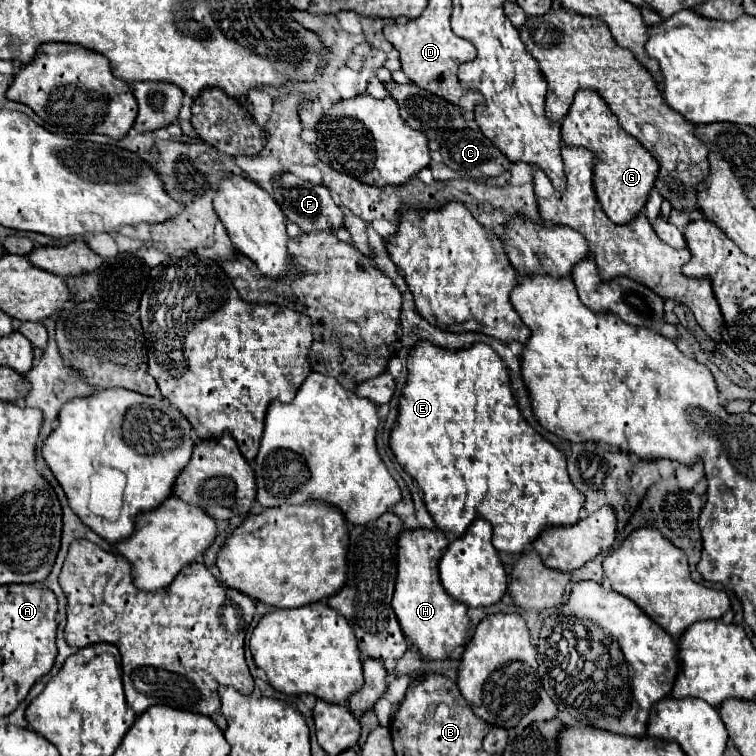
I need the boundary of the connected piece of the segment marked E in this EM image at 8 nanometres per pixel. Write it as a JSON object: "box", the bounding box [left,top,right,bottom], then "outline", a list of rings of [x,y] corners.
{"box":[389,344,583,554],"outline":[[[417,344],[409,354],[407,368],[407,386],[399,398],[397,426],[389,444],[401,468],[421,486],[423,502],[439,530],[459,538],[473,520],[483,518],[493,526],[493,544],[499,552],[523,554],[525,546],[533,544],[549,526],[579,522],[583,496],[569,480],[565,456],[527,424],[511,392],[509,370],[491,346],[473,344],[451,352],[435,344]]]}

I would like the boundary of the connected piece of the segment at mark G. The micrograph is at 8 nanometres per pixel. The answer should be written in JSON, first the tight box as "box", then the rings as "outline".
{"box":[561,90,659,224],"outline":[[[581,90],[575,94],[571,110],[561,122],[561,138],[565,144],[587,148],[597,156],[593,186],[605,214],[615,224],[631,222],[643,210],[649,190],[655,184],[659,172],[657,160],[617,124],[617,118],[609,112],[605,100],[593,90]]]}

